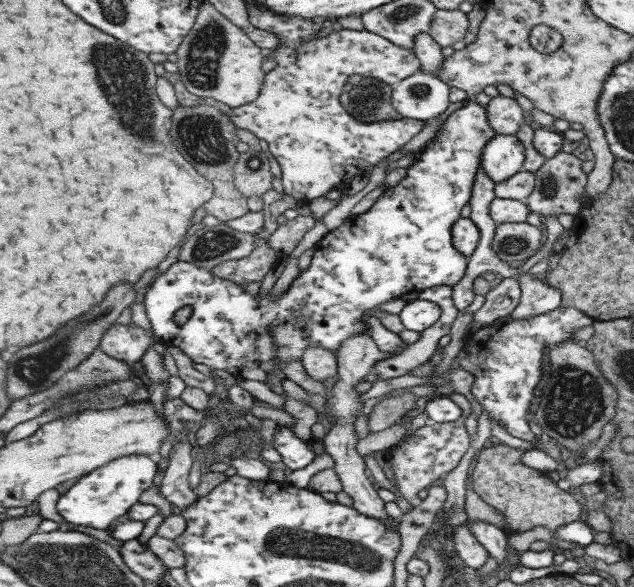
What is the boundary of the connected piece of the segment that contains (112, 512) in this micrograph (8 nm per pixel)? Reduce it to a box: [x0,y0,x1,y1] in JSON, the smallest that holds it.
[56,454,157,530]

